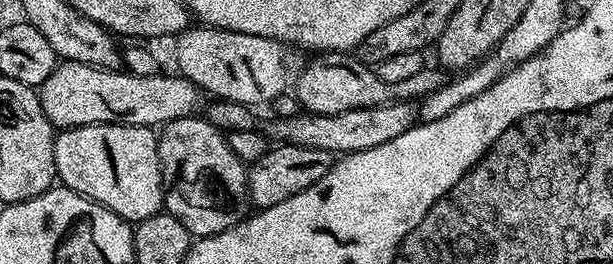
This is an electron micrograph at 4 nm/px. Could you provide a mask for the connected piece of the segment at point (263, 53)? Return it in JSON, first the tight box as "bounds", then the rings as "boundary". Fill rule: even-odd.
{"bounds":[175,27,294,105],"boundary":[[[195,27],[175,40],[176,63],[180,66],[177,67],[179,74],[199,87],[201,92],[208,94],[209,91],[213,100],[225,103],[268,105],[289,90],[294,71],[288,68],[285,44],[250,33],[224,31],[221,27]]]}

